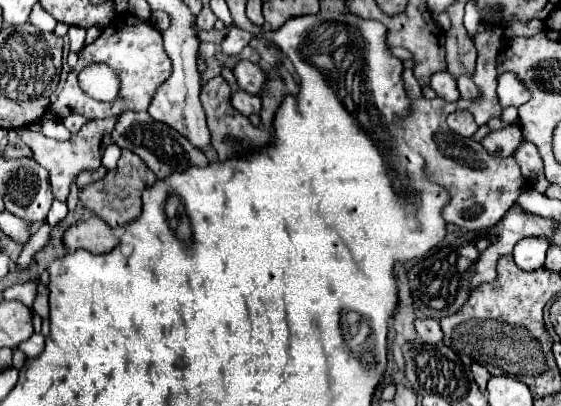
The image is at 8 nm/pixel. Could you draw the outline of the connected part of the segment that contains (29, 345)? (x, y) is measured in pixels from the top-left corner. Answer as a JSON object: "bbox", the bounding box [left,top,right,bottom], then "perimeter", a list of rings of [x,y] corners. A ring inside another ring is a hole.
{"bbox":[18,334,44,360],"perimeter":[[[32,334],[32,336],[30,336],[28,340],[24,340],[18,348],[26,354],[28,360],[30,360],[30,358],[36,358],[36,356],[44,350],[44,336],[42,336],[42,334]]]}

